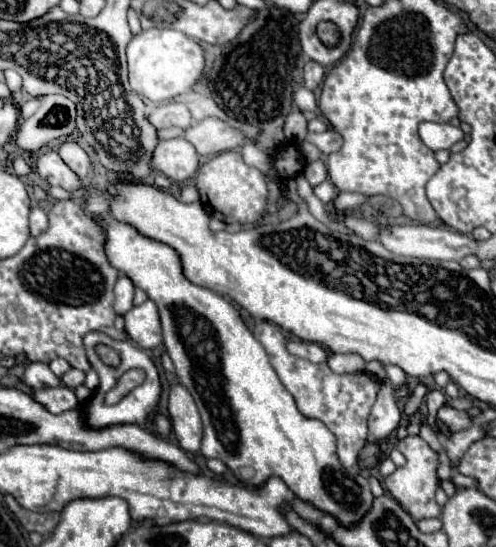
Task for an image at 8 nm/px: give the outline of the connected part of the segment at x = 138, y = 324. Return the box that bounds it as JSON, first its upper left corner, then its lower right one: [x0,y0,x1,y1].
[125,300,163,350]

